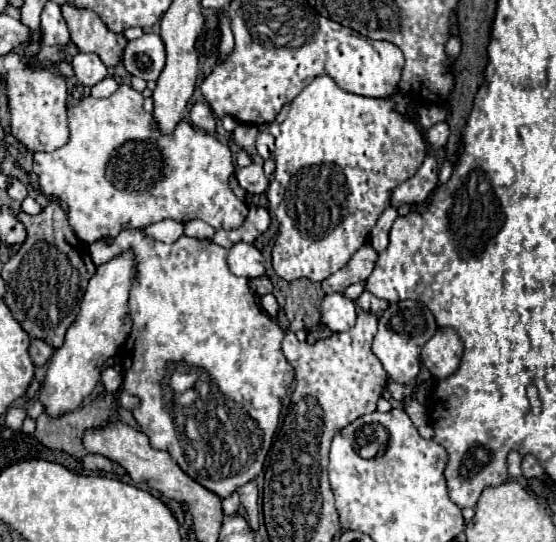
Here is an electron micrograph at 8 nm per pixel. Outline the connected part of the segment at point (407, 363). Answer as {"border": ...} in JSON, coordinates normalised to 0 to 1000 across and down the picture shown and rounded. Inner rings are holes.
{"border":[[[716,555],[701,559],[691,581],[680,589],[680,614],[669,633],[673,655],[691,673],[698,696],[716,707],[741,707],[755,685],[755,648],[759,637],[781,622],[788,611],[777,574],[752,555]]]}

